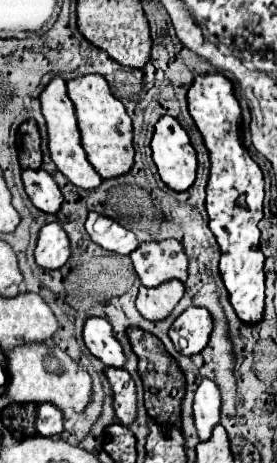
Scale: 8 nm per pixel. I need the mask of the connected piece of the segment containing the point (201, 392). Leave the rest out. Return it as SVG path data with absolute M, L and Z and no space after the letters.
M205 378L199 384L195 392L193 414L195 414L195 426L199 432L199 440L209 440L221 416L221 392L213 380Z

